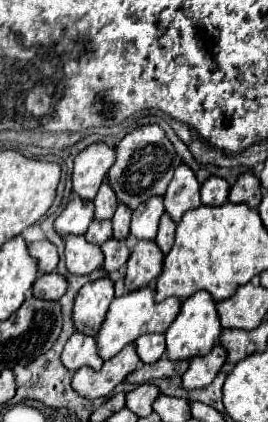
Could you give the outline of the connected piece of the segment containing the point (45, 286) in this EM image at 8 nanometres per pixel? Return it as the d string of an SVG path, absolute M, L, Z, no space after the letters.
M48 273L48 275L40 275L36 279L36 283L32 285L32 295L38 299L48 299L48 301L58 301L64 291L66 291L66 279L58 273Z

